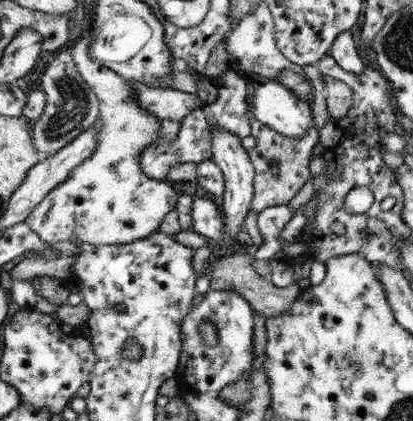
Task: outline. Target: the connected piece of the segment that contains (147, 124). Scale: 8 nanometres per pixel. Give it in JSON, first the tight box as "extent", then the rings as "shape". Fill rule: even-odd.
{"extent":[25,59,176,245],"shape":[[[92,59],[92,66],[84,66],[82,72],[92,72],[91,89],[98,97],[98,120],[101,128],[97,130],[97,149],[92,158],[77,166],[69,179],[59,184],[35,212],[25,221],[40,234],[48,244],[70,240],[84,241],[93,245],[109,245],[131,243],[136,239],[146,238],[158,230],[162,219],[170,210],[175,208],[176,191],[161,179],[154,179],[143,173],[142,162],[139,158],[150,145],[159,140],[162,122],[160,118],[144,109],[140,100],[135,98],[135,87],[128,78],[113,70],[113,65],[104,66],[104,63]]]}

